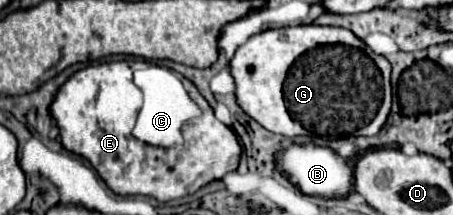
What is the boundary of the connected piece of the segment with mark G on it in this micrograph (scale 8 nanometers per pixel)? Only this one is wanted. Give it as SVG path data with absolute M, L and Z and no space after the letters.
M298 25L252 35L230 61L238 105L254 121L284 137L376 135L392 109L392 65L342 27Z

